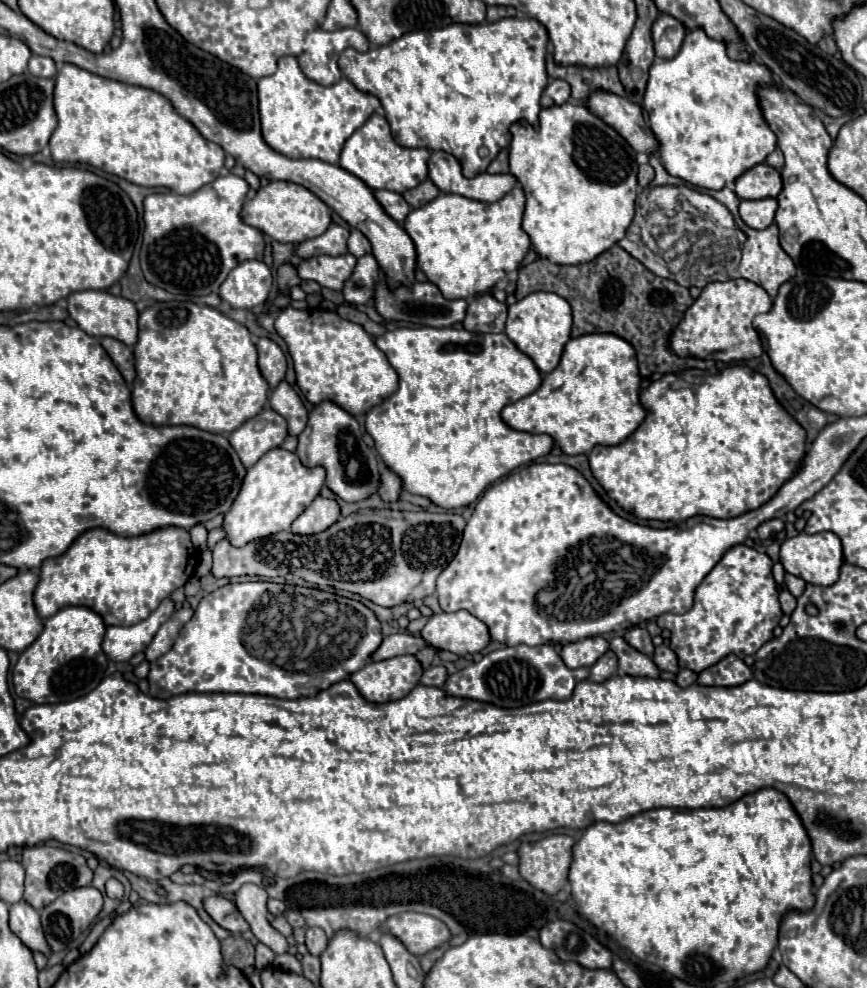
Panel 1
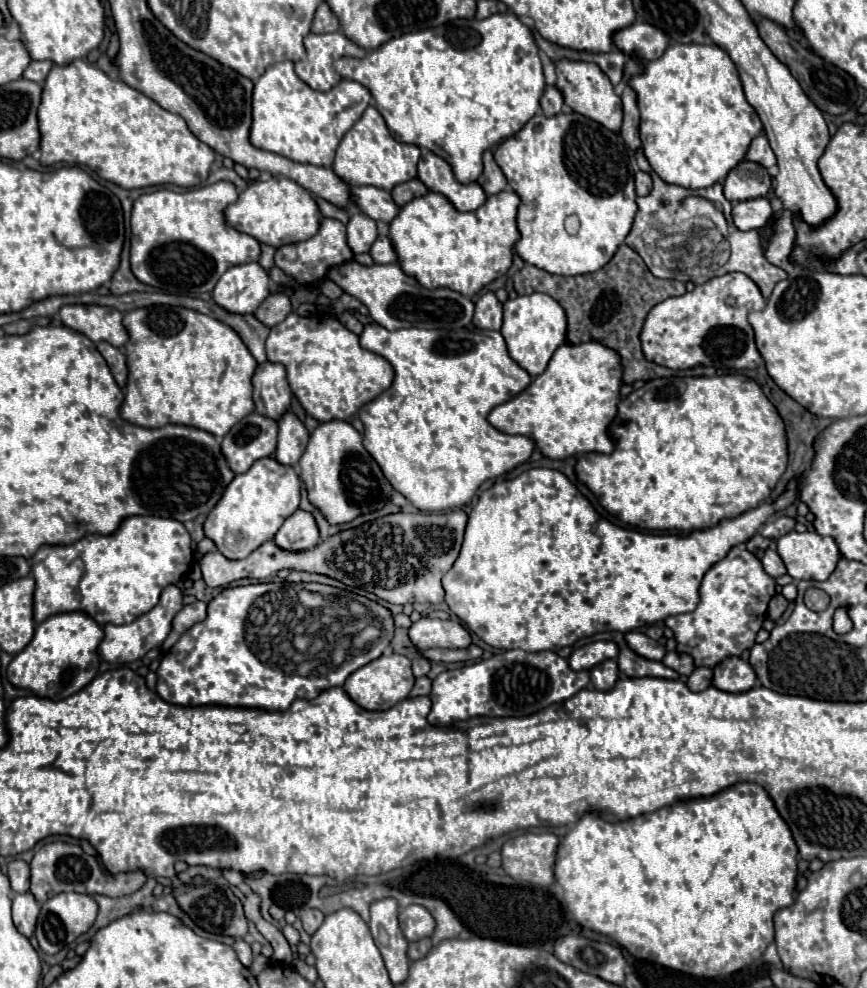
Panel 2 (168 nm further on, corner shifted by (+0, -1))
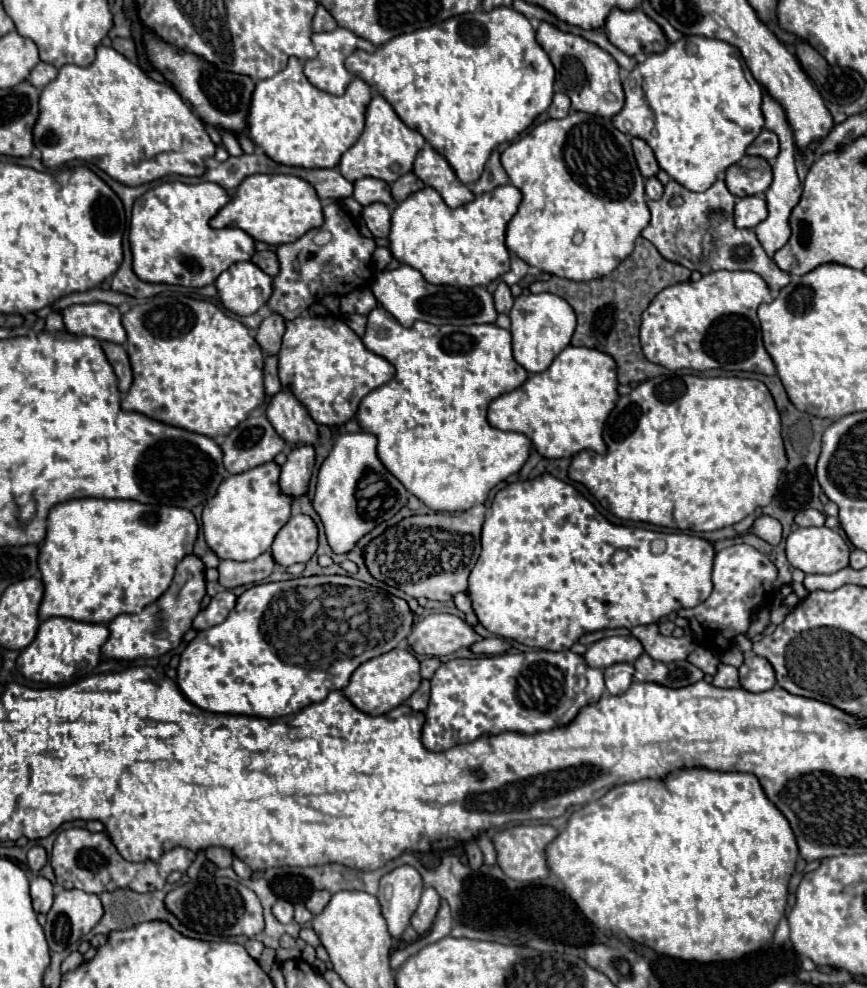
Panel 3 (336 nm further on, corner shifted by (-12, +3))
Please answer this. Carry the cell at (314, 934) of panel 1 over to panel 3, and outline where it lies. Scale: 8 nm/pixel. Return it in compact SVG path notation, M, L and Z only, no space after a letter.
M322 889L322 891L314 891L310 897L308 897L308 901L306 901L306 907L308 907L308 911L312 913L312 915L318 915L324 907L326 907L326 901L330 901L330 891L326 891L326 889Z

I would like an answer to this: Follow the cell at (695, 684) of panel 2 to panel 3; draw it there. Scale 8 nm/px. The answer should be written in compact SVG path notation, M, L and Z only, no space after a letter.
M720 663L718 673L714 675L712 685L716 685L716 687L740 687L740 681L738 681L738 669L732 667L732 665Z

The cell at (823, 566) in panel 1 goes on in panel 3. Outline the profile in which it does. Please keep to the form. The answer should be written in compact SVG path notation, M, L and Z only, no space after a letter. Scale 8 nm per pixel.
M796 527L786 539L786 557L804 573L836 573L848 565L846 541L828 527Z

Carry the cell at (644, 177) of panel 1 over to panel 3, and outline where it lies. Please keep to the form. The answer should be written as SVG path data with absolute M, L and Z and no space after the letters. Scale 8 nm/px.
M652 177L650 181L646 181L646 197L648 199L660 199L662 191L664 191L664 187L662 187L662 183L656 177Z

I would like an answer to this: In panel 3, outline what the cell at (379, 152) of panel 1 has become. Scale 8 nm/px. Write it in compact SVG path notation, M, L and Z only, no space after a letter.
M374 95L372 101L366 107L366 121L364 121L364 133L360 139L342 155L340 159L340 173L348 181L358 181L362 177L378 177L386 183L394 183L402 173L412 171L414 157L418 149L422 149L424 137L418 131L412 131L392 109L392 105L380 97Z

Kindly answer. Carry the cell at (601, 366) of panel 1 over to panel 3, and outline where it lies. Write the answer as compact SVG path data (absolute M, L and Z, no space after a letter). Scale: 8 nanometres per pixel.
M566 347L552 365L536 375L530 375L524 385L518 389L500 395L488 405L488 423L502 431L516 431L530 439L534 449L548 459L562 459L572 457L582 449L592 449L596 453L606 453L606 445L602 441L602 425L614 407L614 401L618 399L616 393L618 381L616 381L616 365L612 357L606 357L606 353L598 349L586 349L586 347Z

